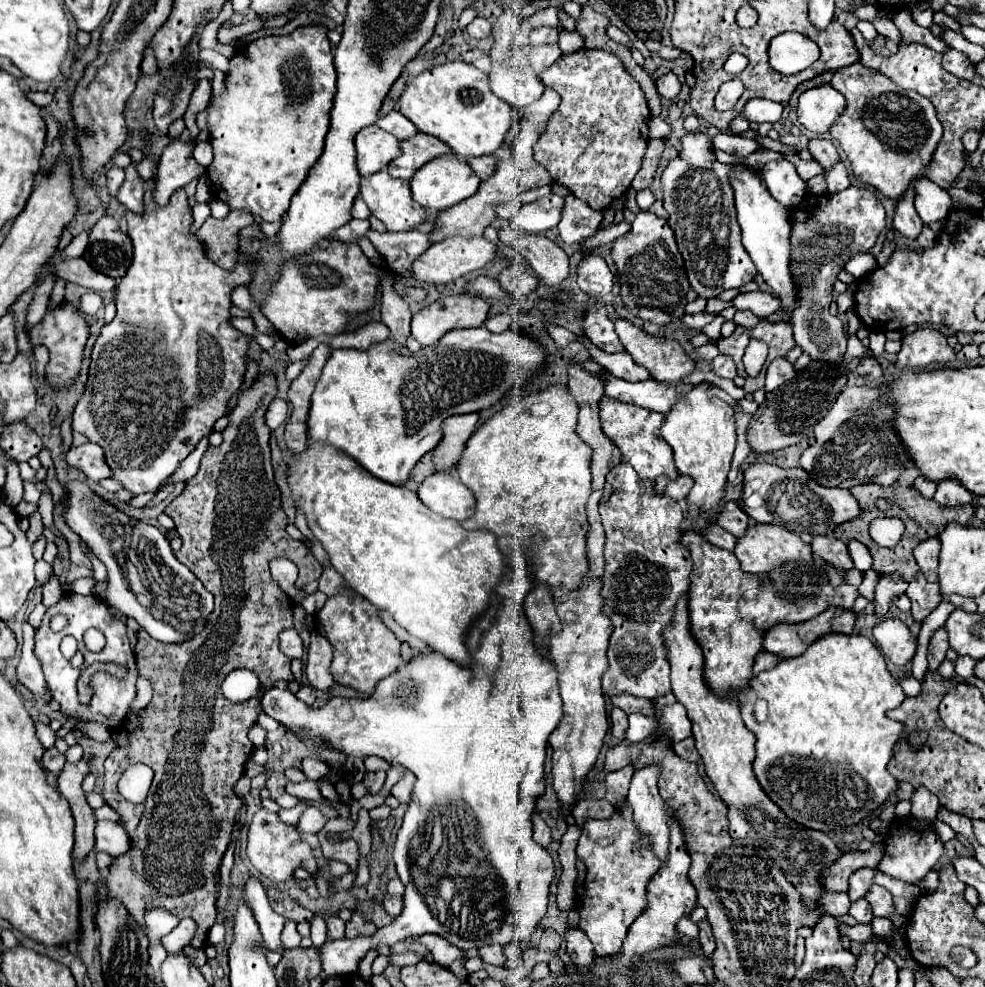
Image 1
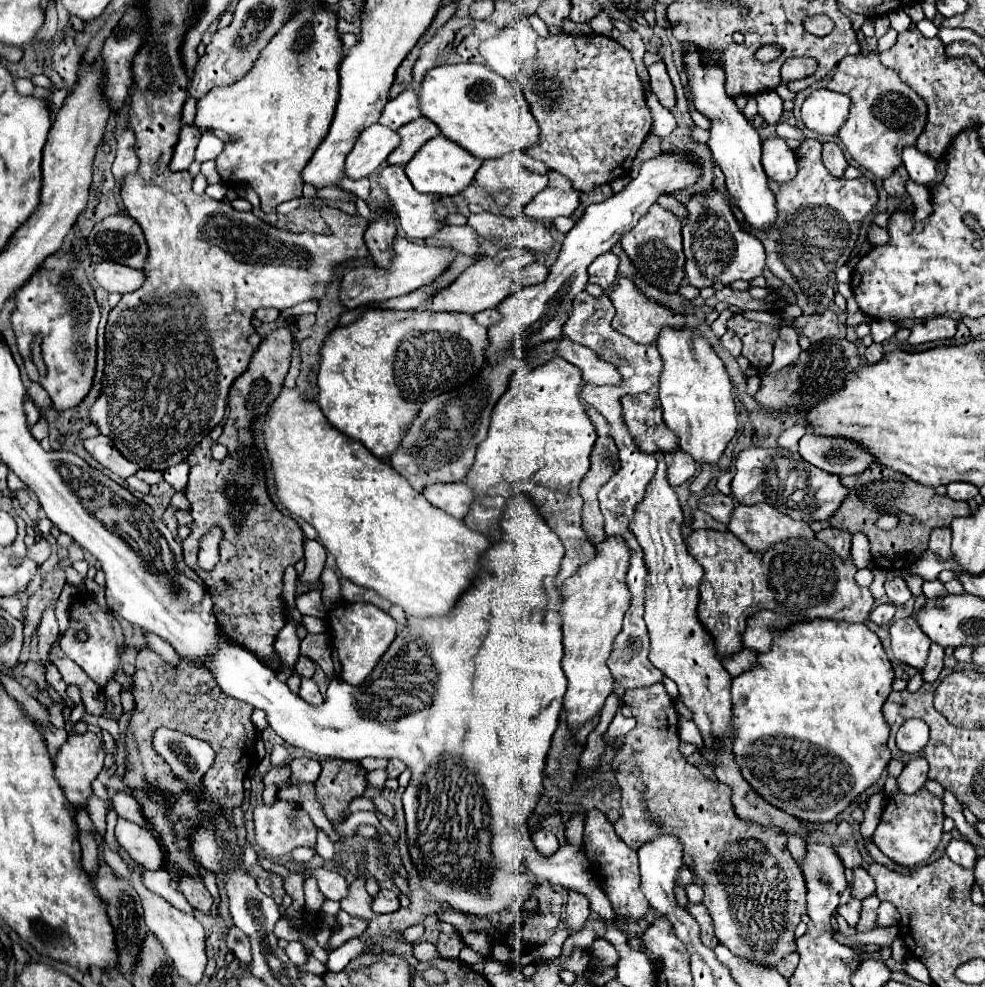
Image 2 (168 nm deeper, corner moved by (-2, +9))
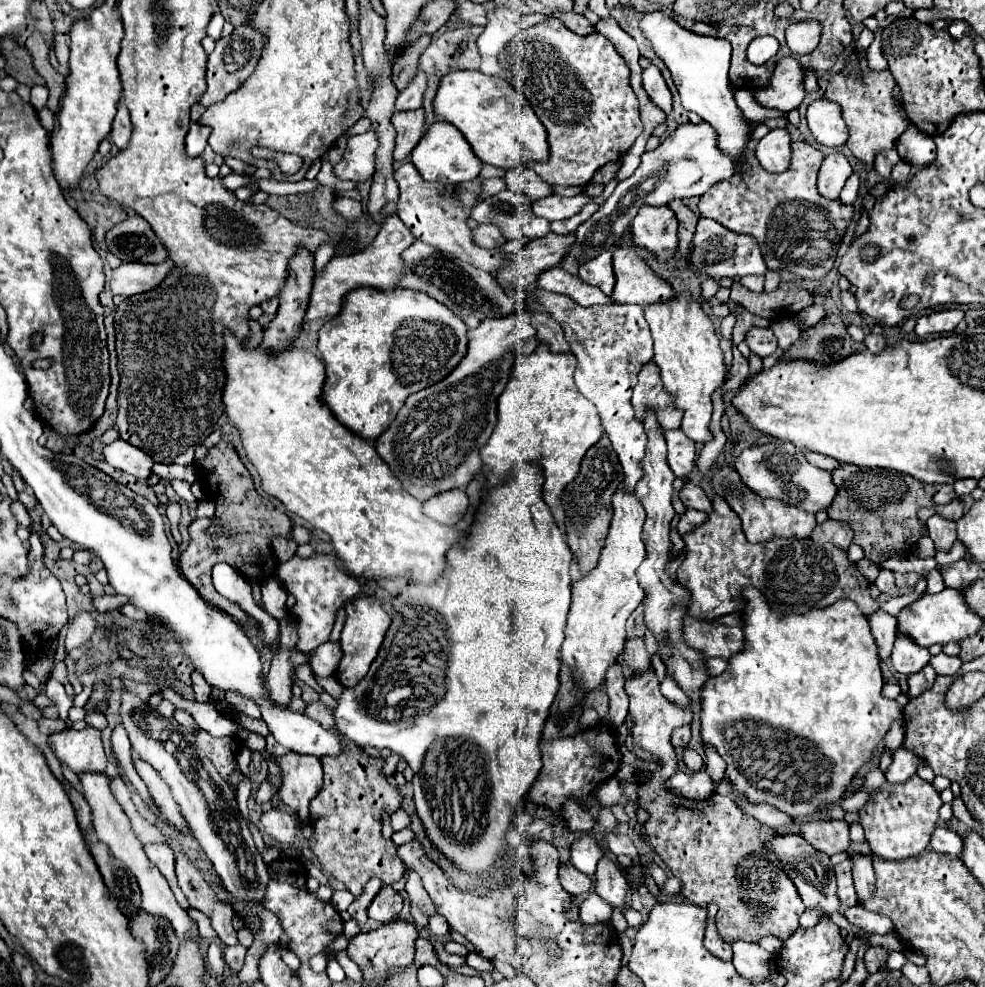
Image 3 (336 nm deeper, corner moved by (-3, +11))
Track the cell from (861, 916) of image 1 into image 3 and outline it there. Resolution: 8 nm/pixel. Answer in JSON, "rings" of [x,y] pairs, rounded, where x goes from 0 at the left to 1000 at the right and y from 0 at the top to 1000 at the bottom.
{"rings":[[[871,917],[863,919],[857,927],[859,927],[859,931],[861,931],[865,937],[873,939],[873,941],[879,943],[879,945],[899,947],[899,945],[904,945],[904,943],[908,941],[908,939],[906,939],[906,933],[904,933],[902,929],[889,927],[889,925],[883,925],[883,923],[877,923],[877,921],[871,919]]]}

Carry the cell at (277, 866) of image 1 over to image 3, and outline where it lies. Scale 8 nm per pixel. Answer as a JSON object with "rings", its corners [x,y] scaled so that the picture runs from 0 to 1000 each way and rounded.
{"rings":[[[274,820],[266,824],[266,840],[286,856],[296,856],[303,844],[303,832],[288,820]]]}

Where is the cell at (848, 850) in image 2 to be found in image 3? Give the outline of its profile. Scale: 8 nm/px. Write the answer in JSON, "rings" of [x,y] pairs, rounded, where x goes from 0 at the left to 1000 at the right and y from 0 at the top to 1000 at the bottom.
{"rings":[[[824,830],[812,836],[812,846],[830,862],[839,866],[861,862],[861,834],[845,830]]]}

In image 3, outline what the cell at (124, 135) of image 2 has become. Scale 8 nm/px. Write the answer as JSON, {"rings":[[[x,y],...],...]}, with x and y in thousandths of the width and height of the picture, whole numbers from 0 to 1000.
{"rings":[[[122,104],[120,106],[120,114],[116,119],[116,125],[114,125],[114,133],[112,133],[112,143],[120,149],[120,151],[126,151],[132,143],[132,137],[134,137],[134,125],[132,125],[132,117],[130,117],[130,110]]]}

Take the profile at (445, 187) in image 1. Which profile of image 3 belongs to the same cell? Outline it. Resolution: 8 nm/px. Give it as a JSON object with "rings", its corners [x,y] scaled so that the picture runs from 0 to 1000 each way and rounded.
{"rings":[[[443,123],[435,129],[435,133],[428,137],[426,145],[418,153],[418,165],[432,183],[447,183],[457,187],[479,183],[489,171],[489,163],[481,157],[477,145],[461,127],[453,123]]]}

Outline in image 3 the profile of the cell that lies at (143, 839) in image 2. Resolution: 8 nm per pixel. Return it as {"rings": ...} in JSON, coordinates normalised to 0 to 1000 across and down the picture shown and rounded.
{"rings":[[[166,854],[148,856],[146,860],[148,860],[148,864],[150,864],[150,870],[152,870],[154,874],[158,874],[158,878],[164,882],[164,887],[166,887],[173,896],[173,900],[182,917],[187,922],[191,923],[194,918],[180,896],[178,886],[178,869],[175,860],[173,860],[171,856],[166,856]]]}

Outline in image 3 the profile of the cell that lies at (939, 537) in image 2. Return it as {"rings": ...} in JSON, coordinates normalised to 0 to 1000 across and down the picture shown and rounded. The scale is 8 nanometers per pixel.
{"rings":[[[948,522],[942,526],[942,540],[952,558],[964,558],[966,550],[971,548],[971,530]]]}

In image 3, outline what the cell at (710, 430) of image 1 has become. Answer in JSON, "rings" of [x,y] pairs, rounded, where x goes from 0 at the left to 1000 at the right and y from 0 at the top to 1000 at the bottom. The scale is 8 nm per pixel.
{"rings":[[[690,297],[678,305],[654,311],[654,321],[664,343],[664,366],[670,372],[672,388],[686,402],[686,410],[694,414],[690,435],[707,449],[719,449],[723,420],[723,396],[735,388],[735,362],[729,352],[729,341],[723,323],[713,315],[711,307],[698,297]]]}

